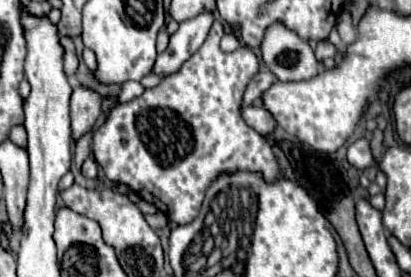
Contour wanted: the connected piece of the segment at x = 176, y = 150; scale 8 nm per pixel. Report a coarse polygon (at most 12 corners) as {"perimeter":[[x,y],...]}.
{"perimeter":[[215,20],[175,74],[93,130],[105,176],[175,224],[247,170],[279,178],[241,116],[259,72]]}

